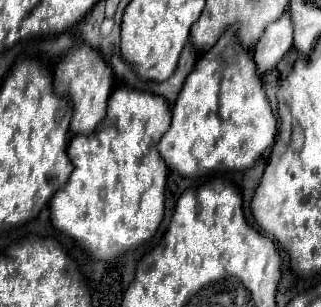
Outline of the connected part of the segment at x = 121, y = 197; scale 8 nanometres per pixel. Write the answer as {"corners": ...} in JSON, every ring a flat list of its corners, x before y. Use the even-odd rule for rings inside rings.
{"corners":[[119,87,109,97,107,115,99,129,90,135,75,135,71,139,67,155,75,169,69,181,51,199,51,221,95,259,115,259,155,235,163,219,163,193,167,181,167,165,157,153,157,141,167,133,169,121,171,107,163,97,131,87]]}

